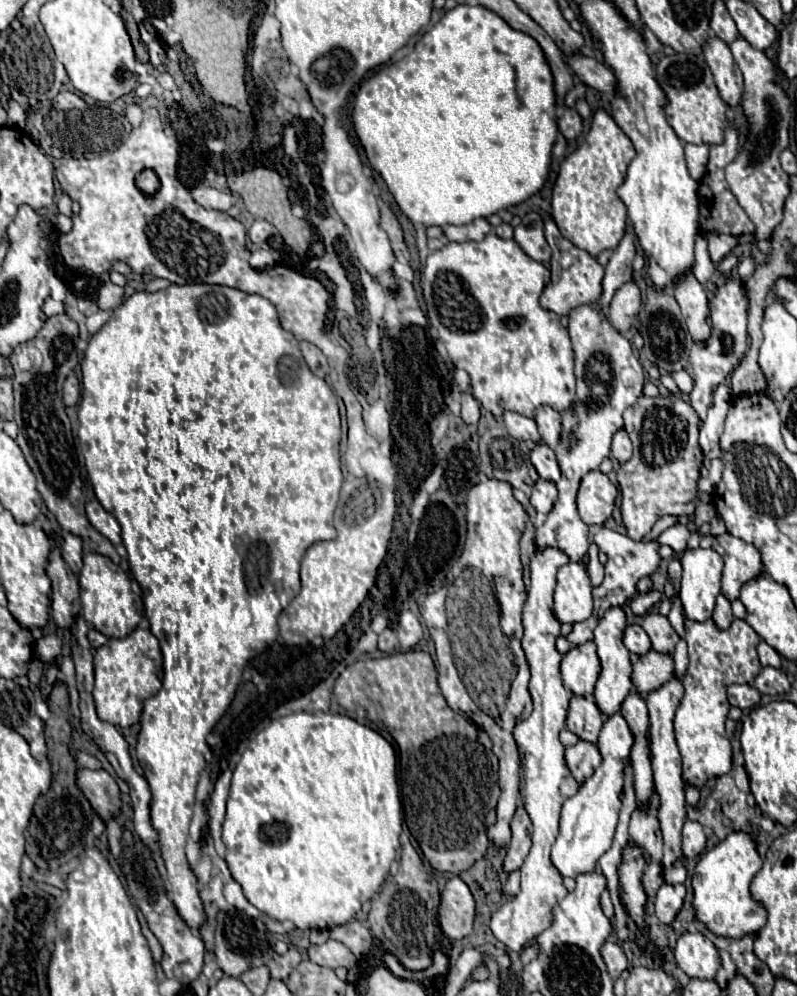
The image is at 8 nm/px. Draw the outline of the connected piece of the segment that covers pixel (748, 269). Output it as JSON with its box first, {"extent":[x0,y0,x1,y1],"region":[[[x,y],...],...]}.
{"extent":[737,257,755,281],"region":[[[743,257],[743,259],[739,261],[739,265],[737,265],[737,273],[739,273],[739,277],[743,277],[743,281],[747,281],[747,279],[751,277],[753,269],[755,269],[753,257]]]}

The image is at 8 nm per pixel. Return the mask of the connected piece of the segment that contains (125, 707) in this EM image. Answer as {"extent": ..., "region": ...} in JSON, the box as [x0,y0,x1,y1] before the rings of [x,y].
{"extent":[93,627,163,727],"region":[[[137,627],[133,633],[121,639],[109,639],[107,645],[95,651],[95,689],[93,699],[97,713],[103,721],[129,727],[139,721],[143,701],[153,697],[161,689],[163,663],[159,641],[149,629]]]}

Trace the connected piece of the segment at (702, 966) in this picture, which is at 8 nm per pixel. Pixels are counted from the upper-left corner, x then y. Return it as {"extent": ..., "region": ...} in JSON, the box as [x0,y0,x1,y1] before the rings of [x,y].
{"extent":[675,933,721,979],"region":[[[683,933],[677,939],[675,961],[689,977],[699,979],[715,979],[721,965],[717,947],[703,933]]]}

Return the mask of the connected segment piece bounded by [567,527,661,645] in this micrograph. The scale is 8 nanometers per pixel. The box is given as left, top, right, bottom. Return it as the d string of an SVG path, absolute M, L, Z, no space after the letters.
M599 527L597 533L593 535L593 541L595 545L607 553L609 561L605 565L605 579L599 587L593 587L593 611L595 611L595 619L587 619L587 621L581 621L581 623L575 623L573 625L573 631L571 635L567 637L571 643L575 645L581 645L585 641L591 641L593 639L593 629L597 627L597 623L603 619L603 615L613 609L613 607L625 607L633 597L635 597L635 591L637 591L637 581L645 575L651 575L657 567L659 567L659 545L655 541L651 543L635 543L631 541L627 535L619 535L607 527Z

